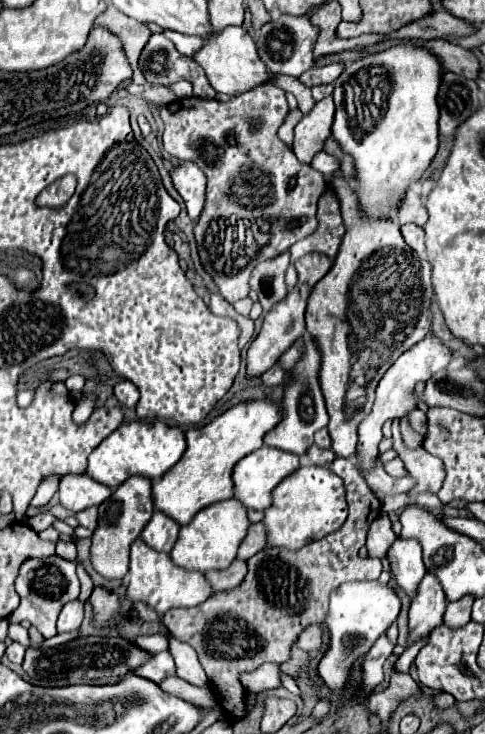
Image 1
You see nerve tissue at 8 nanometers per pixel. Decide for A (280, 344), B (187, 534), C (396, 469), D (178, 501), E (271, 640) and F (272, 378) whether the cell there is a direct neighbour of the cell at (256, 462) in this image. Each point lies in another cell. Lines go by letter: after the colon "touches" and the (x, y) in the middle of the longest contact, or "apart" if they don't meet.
A: apart
B: touches (241, 502)
C: apart
D: touches (238, 463)
E: apart
F: apart

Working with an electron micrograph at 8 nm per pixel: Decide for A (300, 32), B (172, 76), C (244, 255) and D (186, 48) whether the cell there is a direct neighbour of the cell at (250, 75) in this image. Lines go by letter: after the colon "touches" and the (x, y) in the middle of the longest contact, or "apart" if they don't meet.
A: touches (260, 56)
B: touches (205, 75)
C: touches (250, 90)
D: touches (199, 50)

